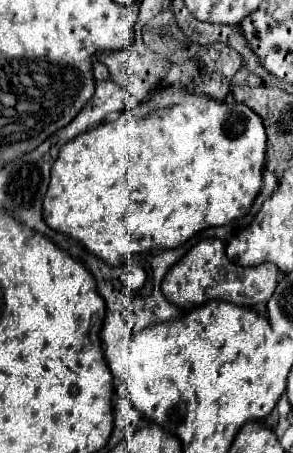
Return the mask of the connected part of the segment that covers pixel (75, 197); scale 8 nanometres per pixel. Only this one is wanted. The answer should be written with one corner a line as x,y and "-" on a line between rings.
159,81
157,89
149,93
149,99
143,99
135,109
123,111
117,119
101,123
99,127
67,141
59,149
59,157
51,169
51,183
43,200
45,223
59,233
67,233
79,239
95,257
101,257
109,265
121,265
123,261
127,262
131,255
143,253
143,251
175,249
183,245
197,231
209,229
209,227
221,227
237,217
243,217
249,211
253,199
257,197
263,185
265,151
267,151
267,135
263,129
263,121
245,103
221,103
207,97
197,97
195,93
181,89
181,85
167,85
165,81

